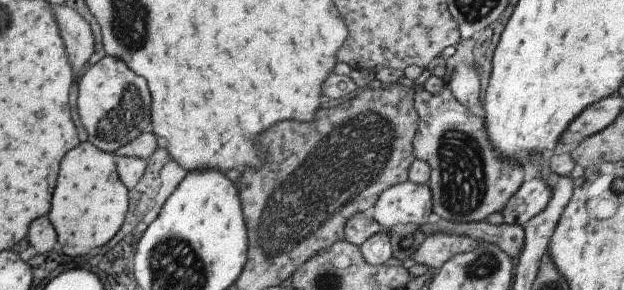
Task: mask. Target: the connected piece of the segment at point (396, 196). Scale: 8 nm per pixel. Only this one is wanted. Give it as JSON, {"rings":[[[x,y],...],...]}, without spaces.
{"rings":[[[407,180],[386,189],[368,213],[381,228],[389,230],[396,224],[427,224],[431,208],[428,185],[416,185]]]}

